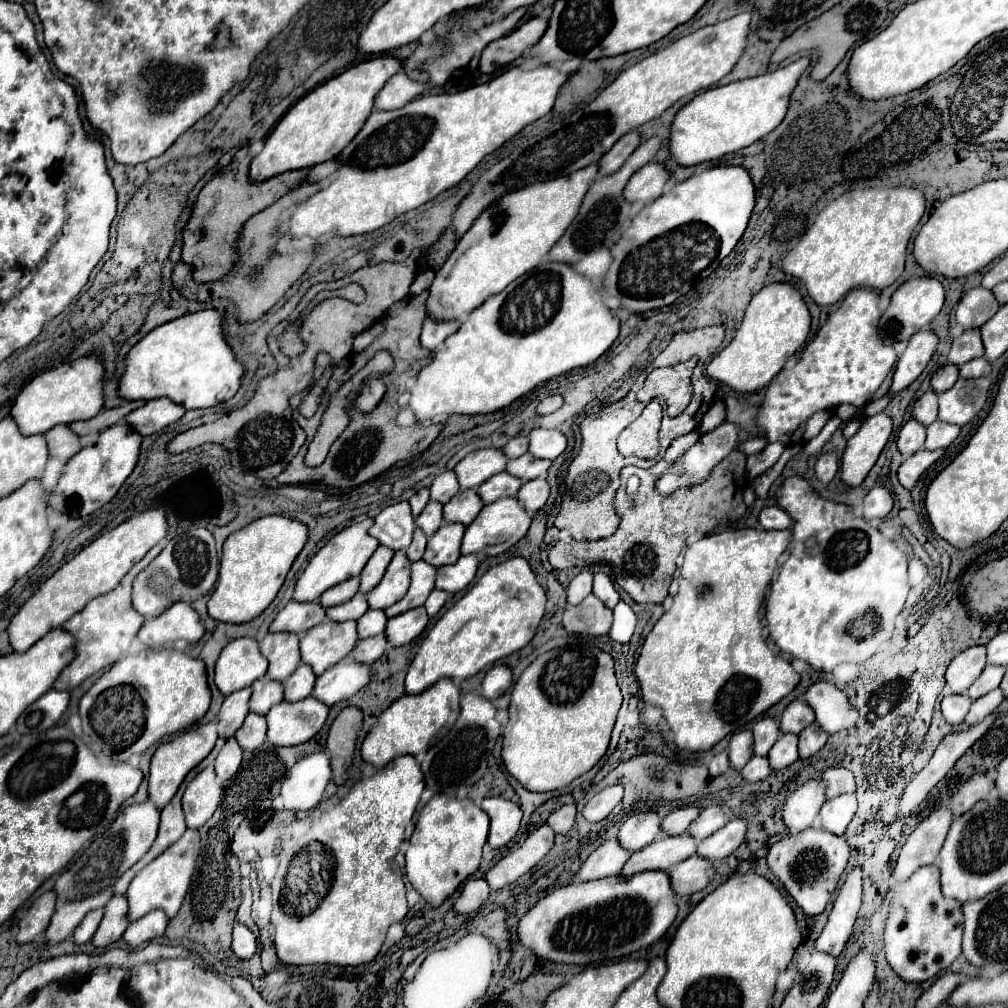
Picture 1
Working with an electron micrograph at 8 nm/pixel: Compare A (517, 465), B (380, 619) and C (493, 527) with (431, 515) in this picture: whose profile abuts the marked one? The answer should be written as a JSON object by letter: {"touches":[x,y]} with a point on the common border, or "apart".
{"A":"apart","B":"apart","C":"apart"}

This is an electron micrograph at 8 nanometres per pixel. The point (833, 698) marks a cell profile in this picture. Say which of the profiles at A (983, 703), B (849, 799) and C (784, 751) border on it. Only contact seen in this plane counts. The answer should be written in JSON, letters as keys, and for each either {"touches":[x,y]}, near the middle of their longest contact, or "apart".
{"A":"apart","B":"apart","C":"apart"}

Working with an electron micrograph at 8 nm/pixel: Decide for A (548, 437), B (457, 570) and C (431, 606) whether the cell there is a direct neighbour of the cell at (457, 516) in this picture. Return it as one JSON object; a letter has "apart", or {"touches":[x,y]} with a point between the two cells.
{"A":"apart","B":"apart","C":"apart"}

